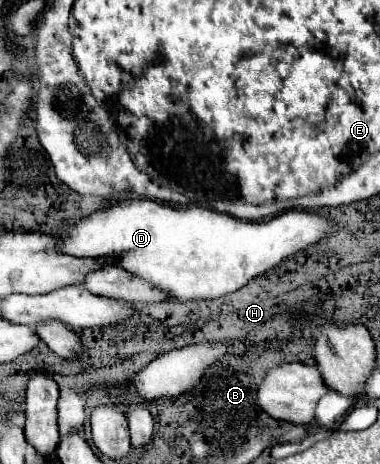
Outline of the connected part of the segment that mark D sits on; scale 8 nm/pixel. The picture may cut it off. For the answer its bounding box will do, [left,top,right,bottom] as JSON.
[58,198,334,304]

